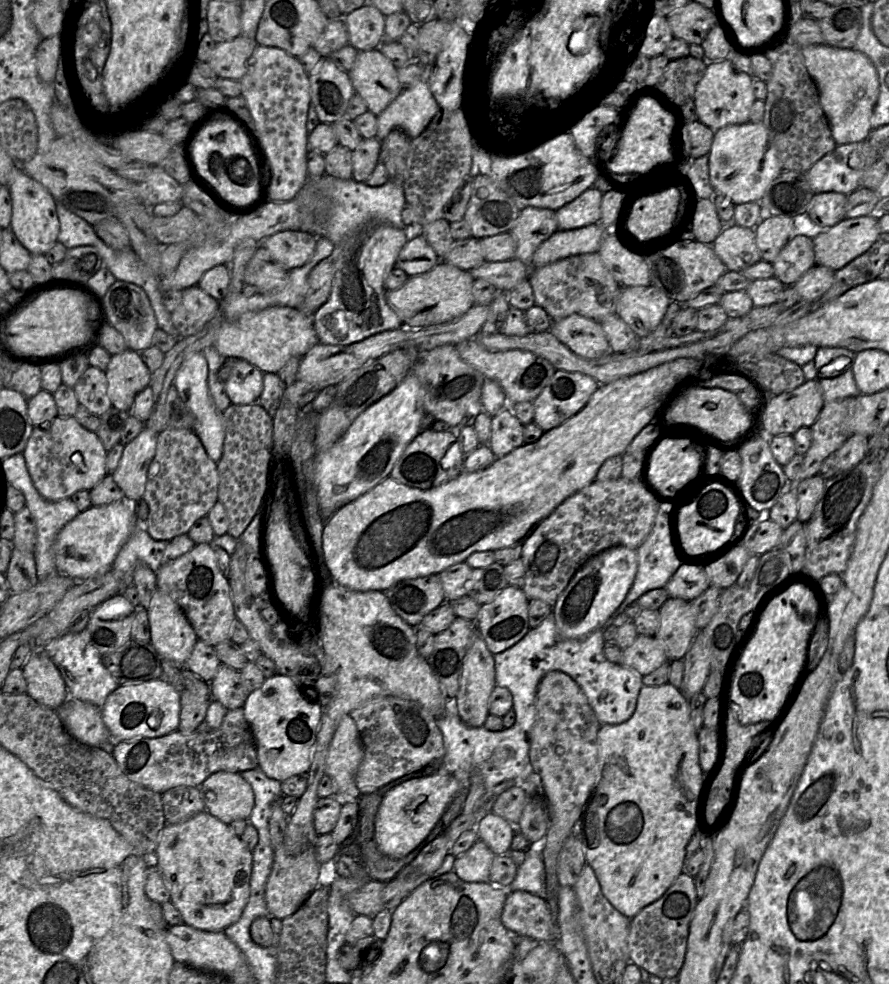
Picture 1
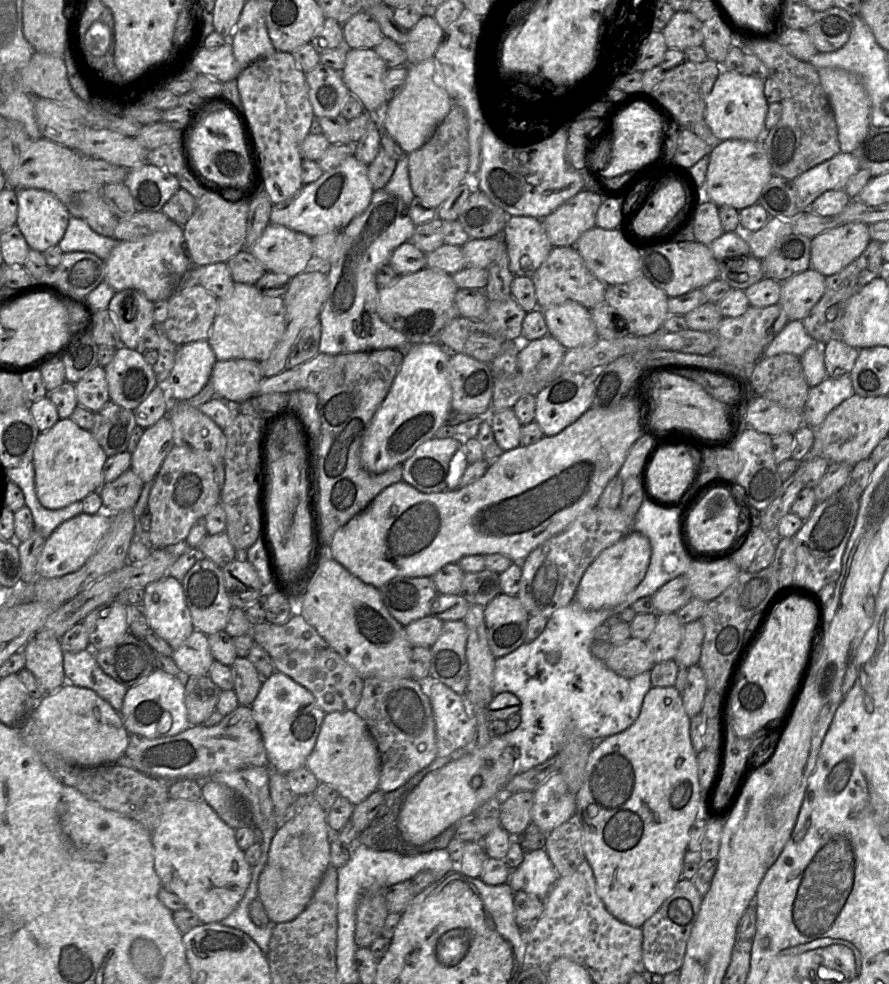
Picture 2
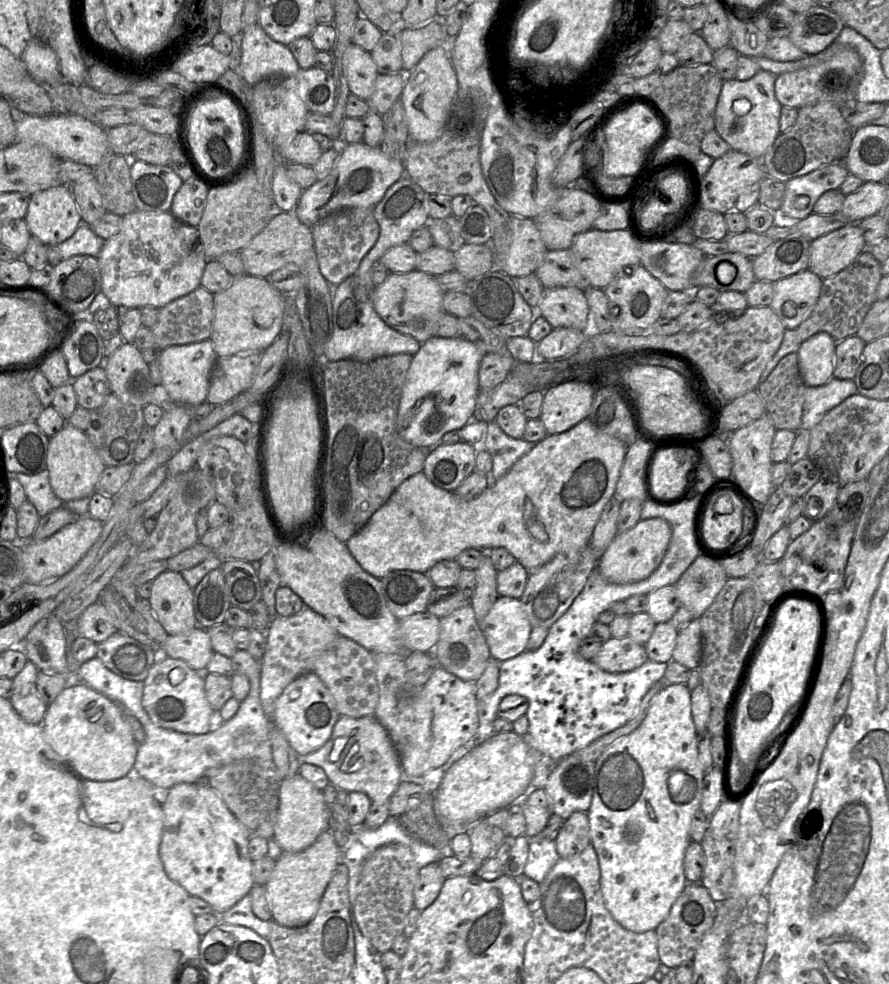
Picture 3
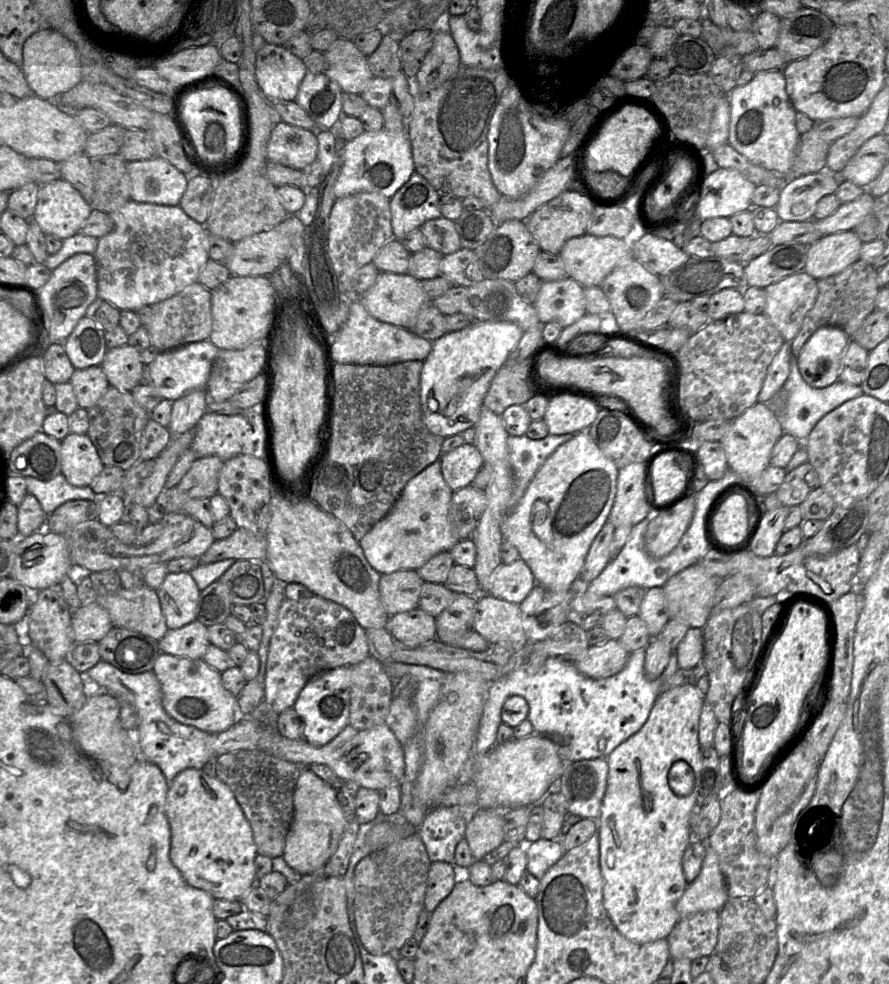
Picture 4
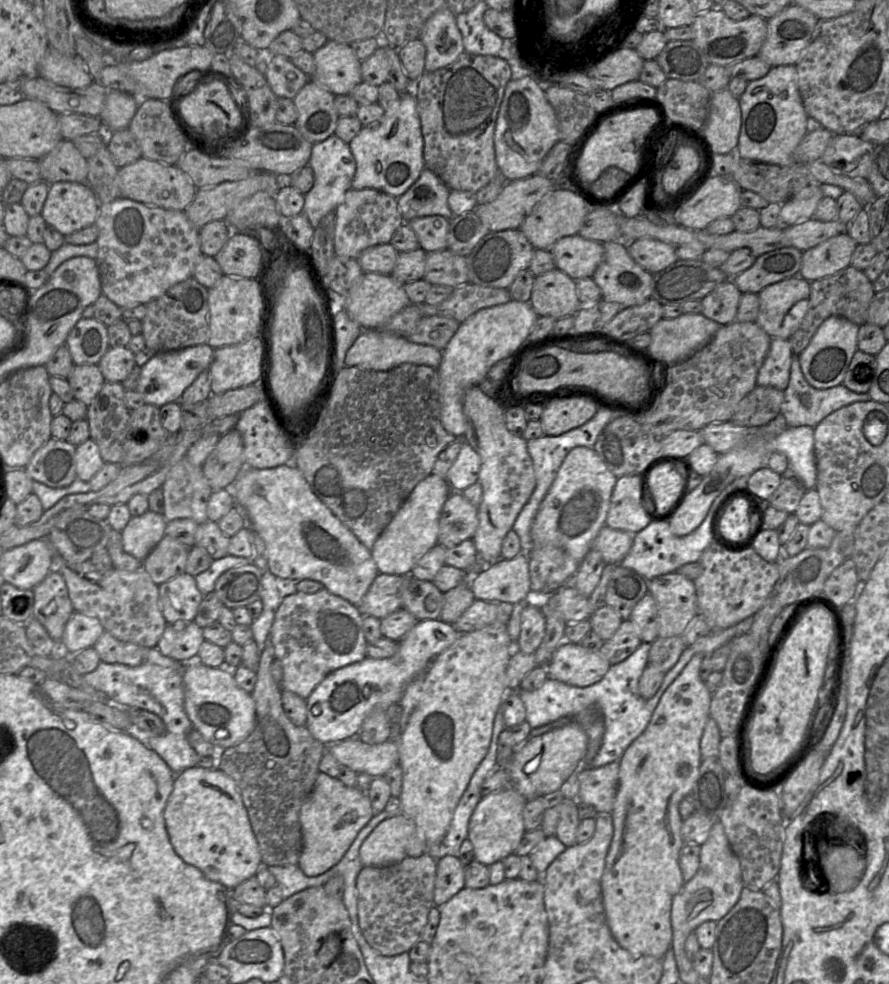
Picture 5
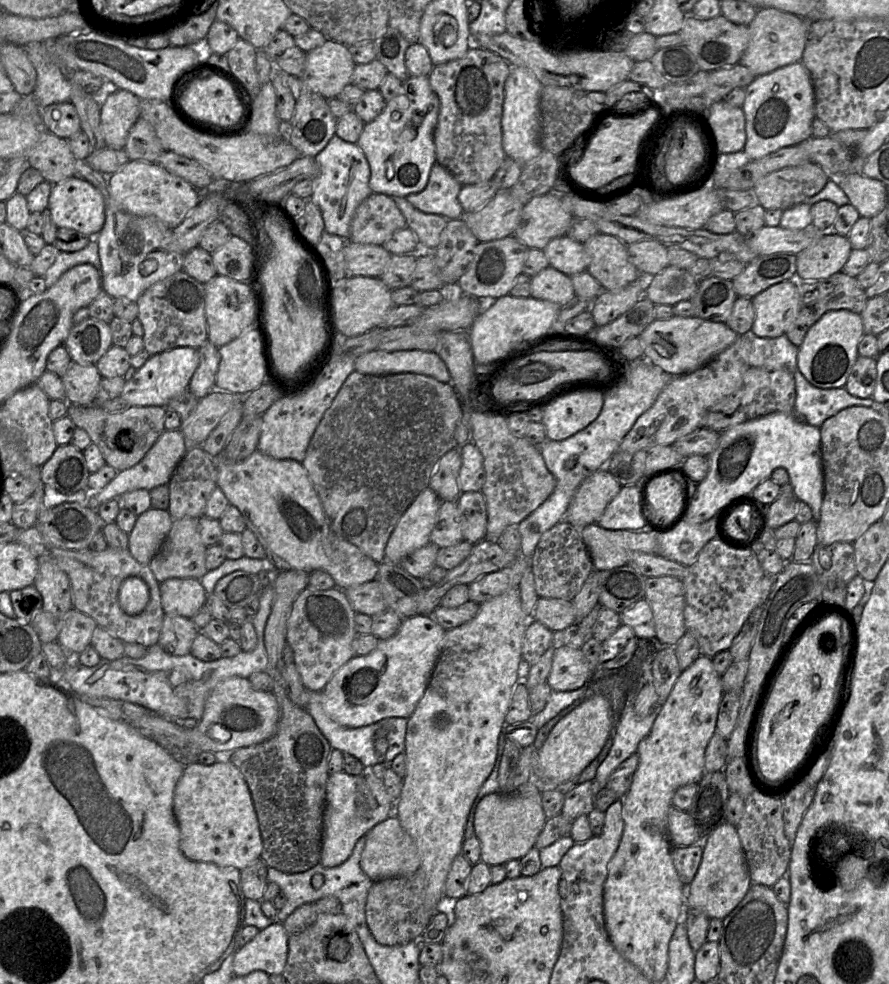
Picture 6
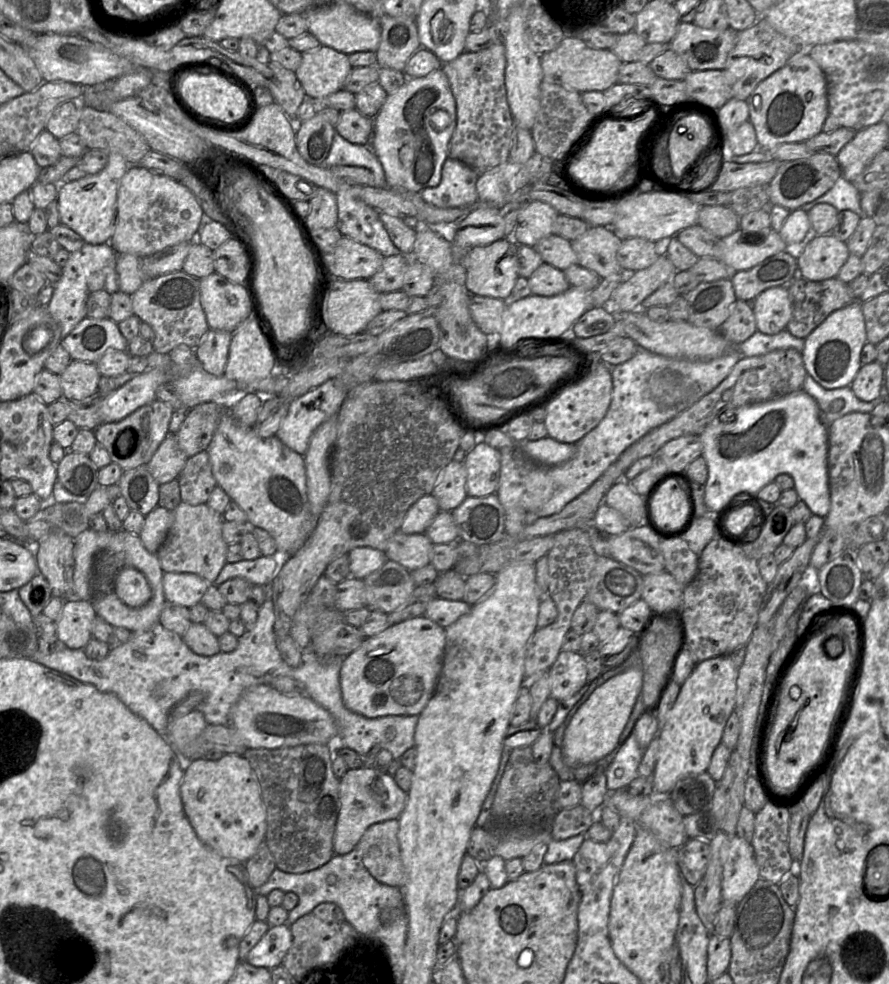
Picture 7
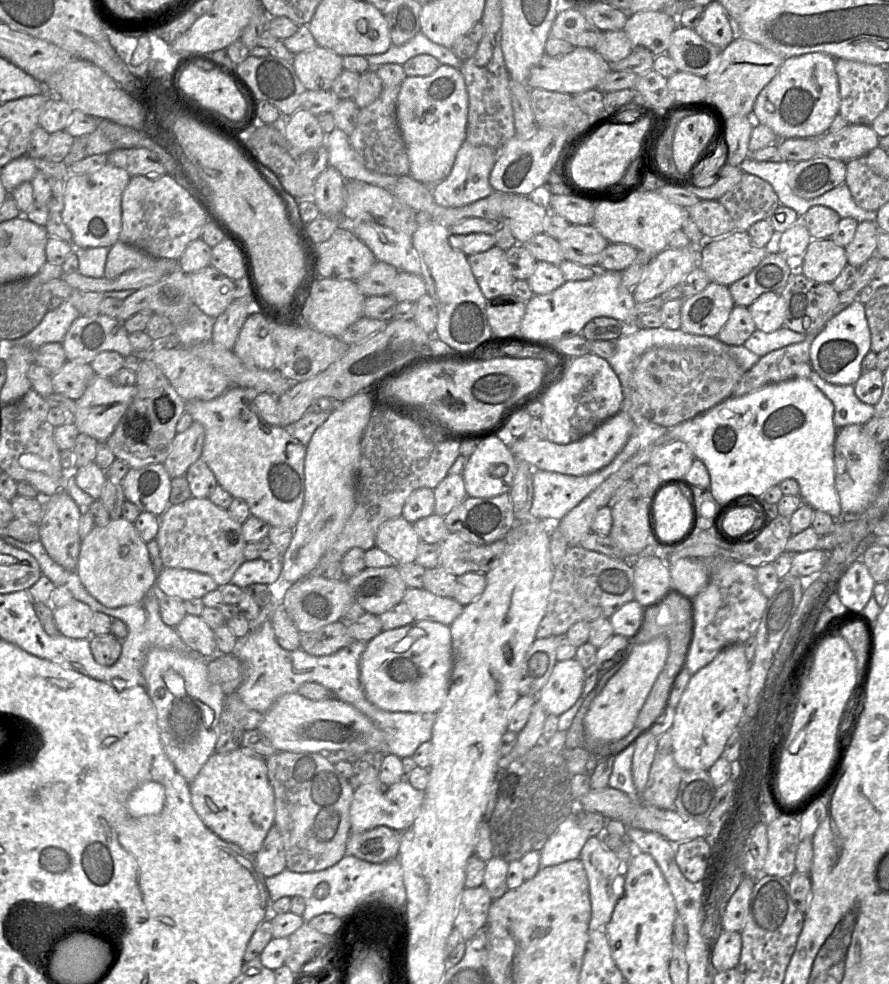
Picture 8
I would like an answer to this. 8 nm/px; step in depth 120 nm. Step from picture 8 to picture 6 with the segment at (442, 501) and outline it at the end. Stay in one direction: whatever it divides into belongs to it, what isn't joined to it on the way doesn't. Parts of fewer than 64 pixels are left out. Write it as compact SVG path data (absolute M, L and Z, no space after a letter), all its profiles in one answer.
M458 448L451 449L439 460L430 479L429 487L443 501L457 501L461 491L458 484L462 458Z

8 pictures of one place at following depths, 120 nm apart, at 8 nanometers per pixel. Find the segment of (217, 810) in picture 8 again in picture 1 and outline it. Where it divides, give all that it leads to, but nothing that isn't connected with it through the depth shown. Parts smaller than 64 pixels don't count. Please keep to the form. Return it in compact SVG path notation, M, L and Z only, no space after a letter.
M203 811L188 821L169 825L161 831L149 865L159 870L170 894L170 902L180 912L183 923L207 932L222 932L238 921L250 891L252 853L228 825Z

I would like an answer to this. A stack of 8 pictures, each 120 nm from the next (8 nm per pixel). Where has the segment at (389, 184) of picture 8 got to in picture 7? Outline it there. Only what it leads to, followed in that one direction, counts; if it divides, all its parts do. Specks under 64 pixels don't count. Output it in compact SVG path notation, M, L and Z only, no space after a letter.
M336 131L328 156L322 165L332 166L358 166L371 171L378 183L385 183L383 167L369 145L353 144Z

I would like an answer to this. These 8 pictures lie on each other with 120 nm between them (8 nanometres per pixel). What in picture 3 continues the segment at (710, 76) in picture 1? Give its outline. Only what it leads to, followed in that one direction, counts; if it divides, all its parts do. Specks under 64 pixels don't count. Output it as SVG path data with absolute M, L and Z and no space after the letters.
M760 70L749 80L723 82L715 109L715 130L731 149L762 159L780 134L779 121L782 105L775 96L776 76Z

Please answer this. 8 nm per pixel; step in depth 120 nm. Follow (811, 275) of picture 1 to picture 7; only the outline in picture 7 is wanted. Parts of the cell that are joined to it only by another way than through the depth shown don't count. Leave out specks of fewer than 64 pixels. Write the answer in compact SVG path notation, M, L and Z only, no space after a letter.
M776 286L763 291L751 305L757 331L766 335L775 335L785 330L792 316L786 286Z

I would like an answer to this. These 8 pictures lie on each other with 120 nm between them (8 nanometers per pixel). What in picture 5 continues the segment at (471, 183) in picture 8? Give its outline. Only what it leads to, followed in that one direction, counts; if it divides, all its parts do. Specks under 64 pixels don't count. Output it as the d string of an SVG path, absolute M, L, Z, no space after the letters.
M425 167L414 184L397 198L404 222L431 215L451 219L453 213L448 206L449 193L449 187L433 171Z

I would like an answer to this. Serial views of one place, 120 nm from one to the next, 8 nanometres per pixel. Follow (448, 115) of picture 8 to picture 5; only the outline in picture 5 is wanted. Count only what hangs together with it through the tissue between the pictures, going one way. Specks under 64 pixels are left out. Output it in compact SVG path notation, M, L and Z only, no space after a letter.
M413 85L409 92L401 95L396 109L385 112L377 123L363 127L349 142L349 147L356 162L356 171L351 184L353 189L373 188L396 199L404 194L426 167L423 157L424 140Z

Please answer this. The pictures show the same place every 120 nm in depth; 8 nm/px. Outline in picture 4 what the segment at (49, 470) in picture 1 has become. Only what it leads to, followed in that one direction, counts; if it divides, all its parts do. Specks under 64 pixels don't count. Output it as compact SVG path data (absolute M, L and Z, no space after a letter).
M69 433L61 441L61 474L74 486L90 486L104 465L87 434Z

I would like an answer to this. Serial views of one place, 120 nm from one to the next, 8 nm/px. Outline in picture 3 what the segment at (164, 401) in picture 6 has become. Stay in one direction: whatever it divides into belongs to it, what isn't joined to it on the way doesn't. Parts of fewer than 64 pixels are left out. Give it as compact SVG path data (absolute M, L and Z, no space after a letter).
M210 339L191 344L173 345L159 355L161 385L178 404L195 408L206 401L210 378L218 356Z

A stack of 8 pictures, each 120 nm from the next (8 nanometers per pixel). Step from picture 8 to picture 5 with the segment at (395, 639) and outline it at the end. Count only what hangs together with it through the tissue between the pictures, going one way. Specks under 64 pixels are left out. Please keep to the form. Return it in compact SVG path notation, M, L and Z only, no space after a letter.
M440 619L420 620L400 641L397 641L399 648L392 657L382 659L366 657L362 661L331 672L306 699L306 728L322 743L337 742L353 737L359 732L363 721L376 706L382 706L387 710L391 704L399 703L408 684L427 671L431 662L454 644L463 633L467 632L459 632L451 624Z

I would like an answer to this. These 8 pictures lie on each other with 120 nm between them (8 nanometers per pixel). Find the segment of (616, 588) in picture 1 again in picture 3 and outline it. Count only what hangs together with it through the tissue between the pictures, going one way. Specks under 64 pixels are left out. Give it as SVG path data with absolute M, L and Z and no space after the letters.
M662 518L640 520L634 527L616 535L604 553L598 558L597 569L612 583L631 583L648 578L660 565L668 549L672 530Z

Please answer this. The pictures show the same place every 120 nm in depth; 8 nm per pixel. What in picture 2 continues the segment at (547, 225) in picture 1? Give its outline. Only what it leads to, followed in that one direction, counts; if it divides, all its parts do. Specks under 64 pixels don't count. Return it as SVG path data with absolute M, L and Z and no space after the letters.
M509 216L501 233L509 257L510 270L517 277L532 277L553 249L542 219L530 216Z

